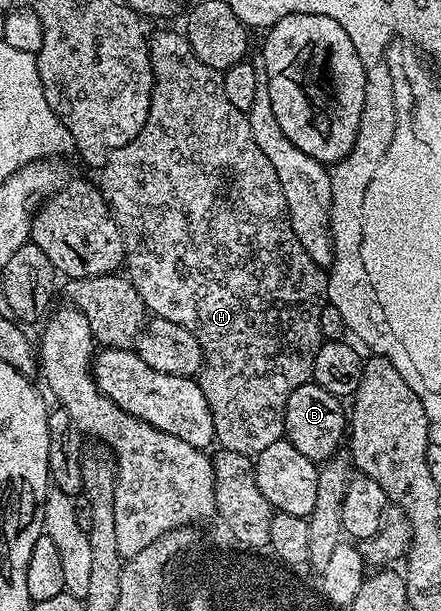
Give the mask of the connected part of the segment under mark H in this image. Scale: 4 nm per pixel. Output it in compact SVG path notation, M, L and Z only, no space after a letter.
M162 29L158 34L151 36L148 41L150 47L150 66L154 72L154 90L150 93L150 110L144 127L140 127L140 135L124 147L110 153L105 165L101 166L102 181L100 188L106 206L122 232L122 242L126 248L124 262L125 276L136 287L140 299L147 310L155 317L163 317L196 335L202 348L202 372L197 374L196 380L204 391L204 399L208 399L208 407L212 411L214 424L214 439L221 448L228 451L240 451L240 455L255 458L264 447L272 447L272 443L283 440L286 428L284 427L284 411L288 403L288 395L296 391L296 387L307 384L314 372L316 351L322 344L323 338L320 329L320 313L322 306L327 304L326 287L327 274L323 266L317 265L310 256L301 251L286 253L278 249L278 240L282 232L287 232L288 218L284 191L280 187L280 179L276 179L276 167L268 163L264 151L256 145L252 135L249 116L243 110L232 107L228 95L224 95L224 79L219 70L208 67L208 63L200 63L188 43L185 32L174 29Z

